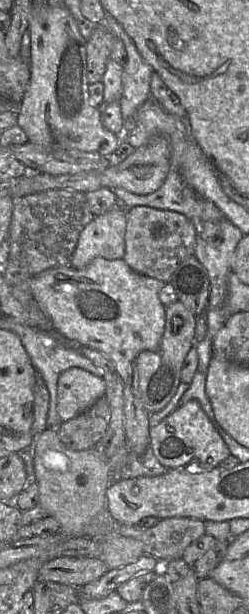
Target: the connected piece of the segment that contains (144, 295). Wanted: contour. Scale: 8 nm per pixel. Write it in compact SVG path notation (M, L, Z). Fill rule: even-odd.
M98 257L82 269L71 265L47 269L30 279L29 291L57 332L82 346L95 349L111 360L125 382L139 353L145 350L155 351L160 346L166 315L159 292L165 284L134 272L122 259L107 260Z

